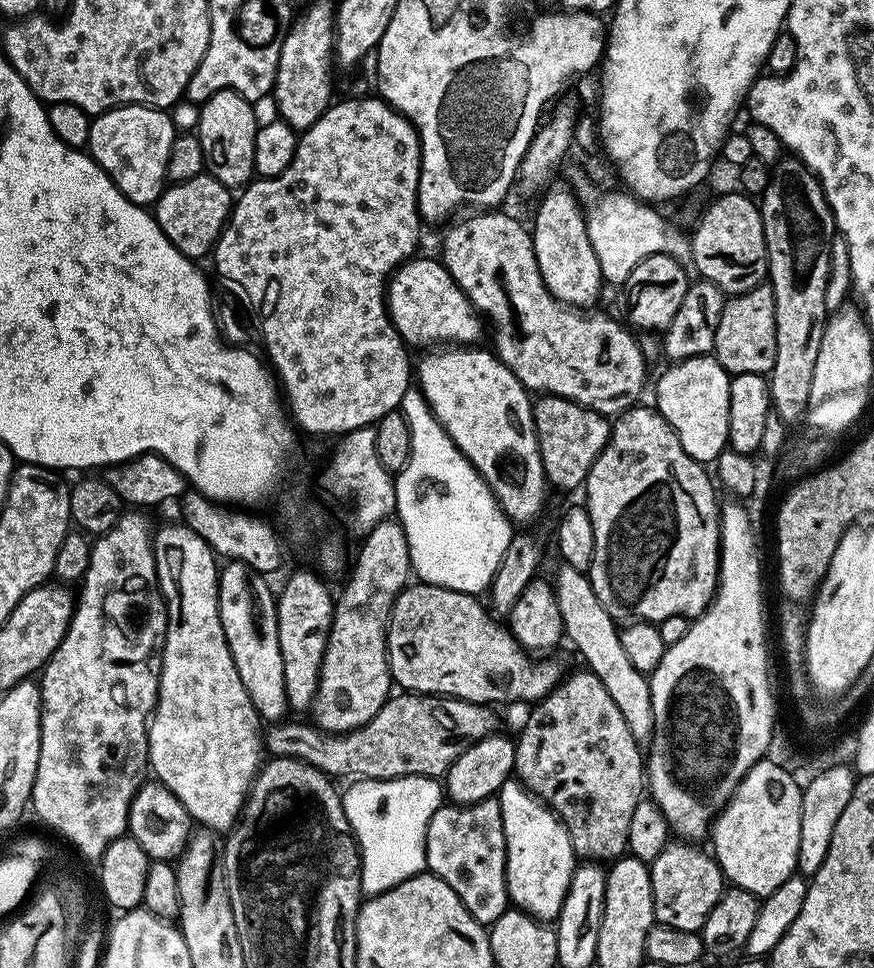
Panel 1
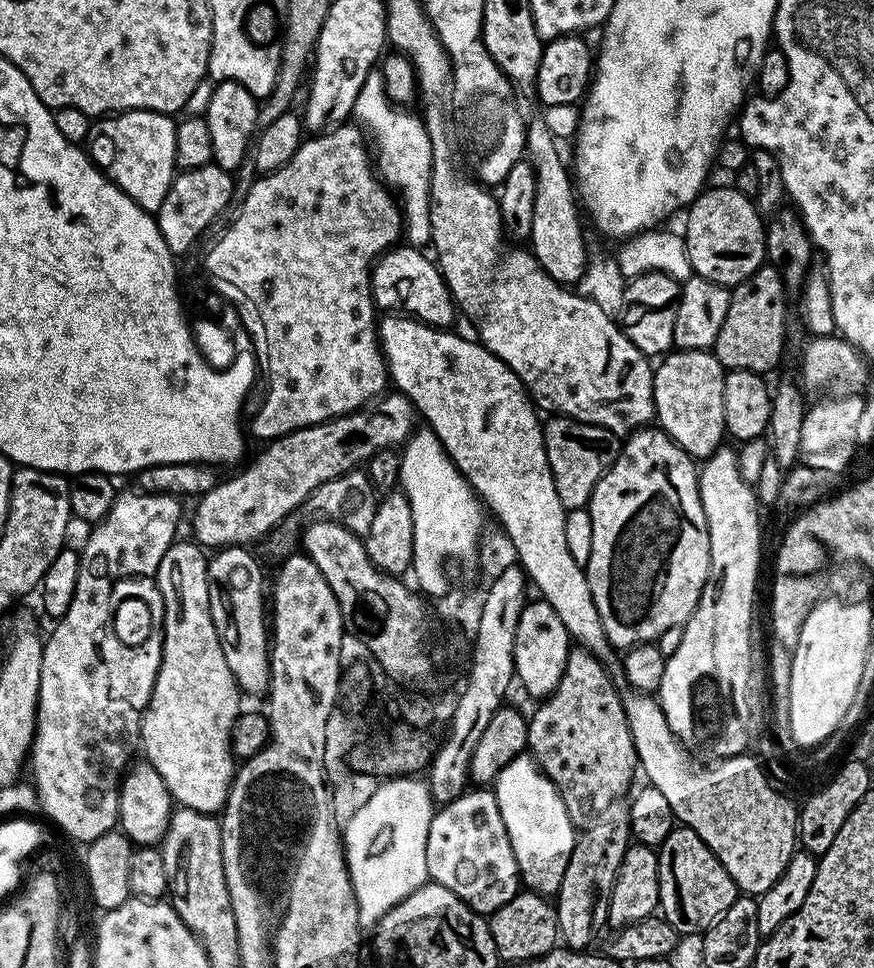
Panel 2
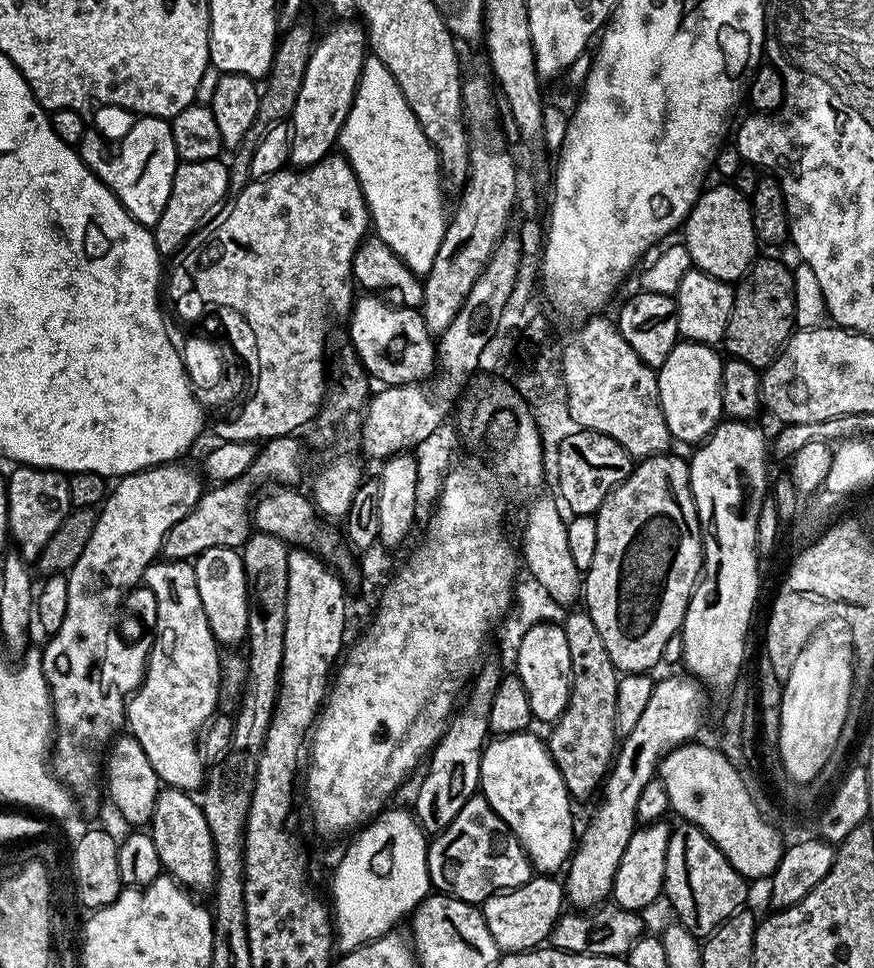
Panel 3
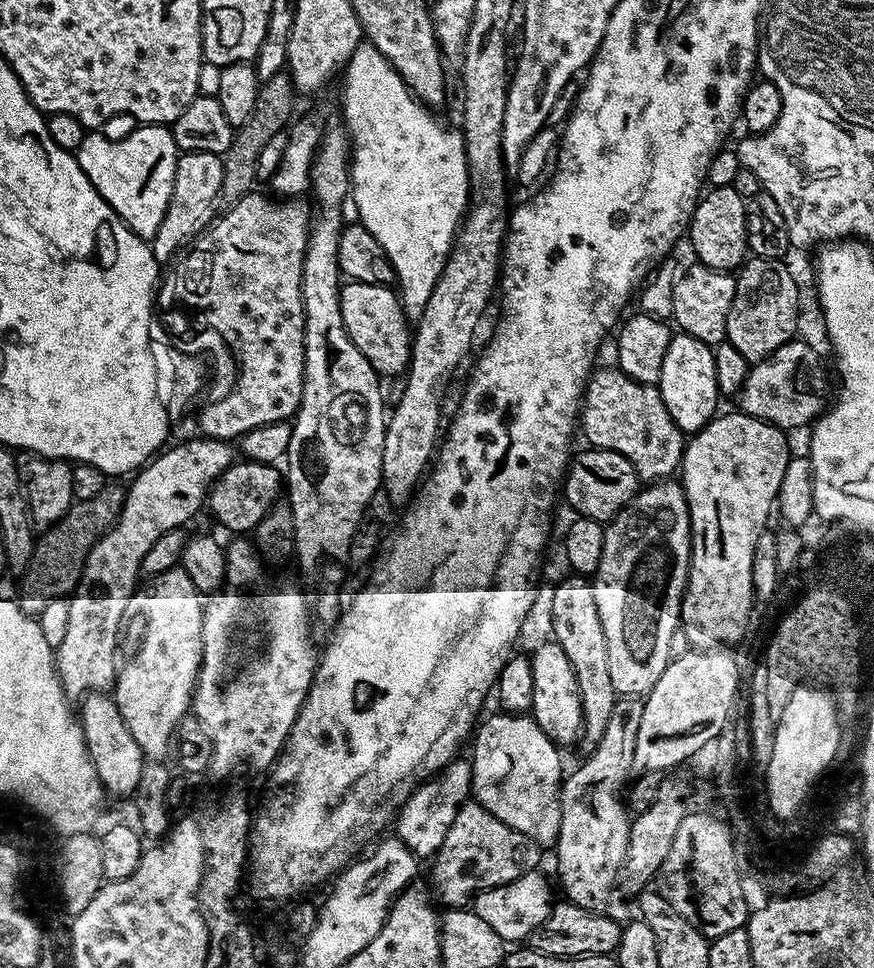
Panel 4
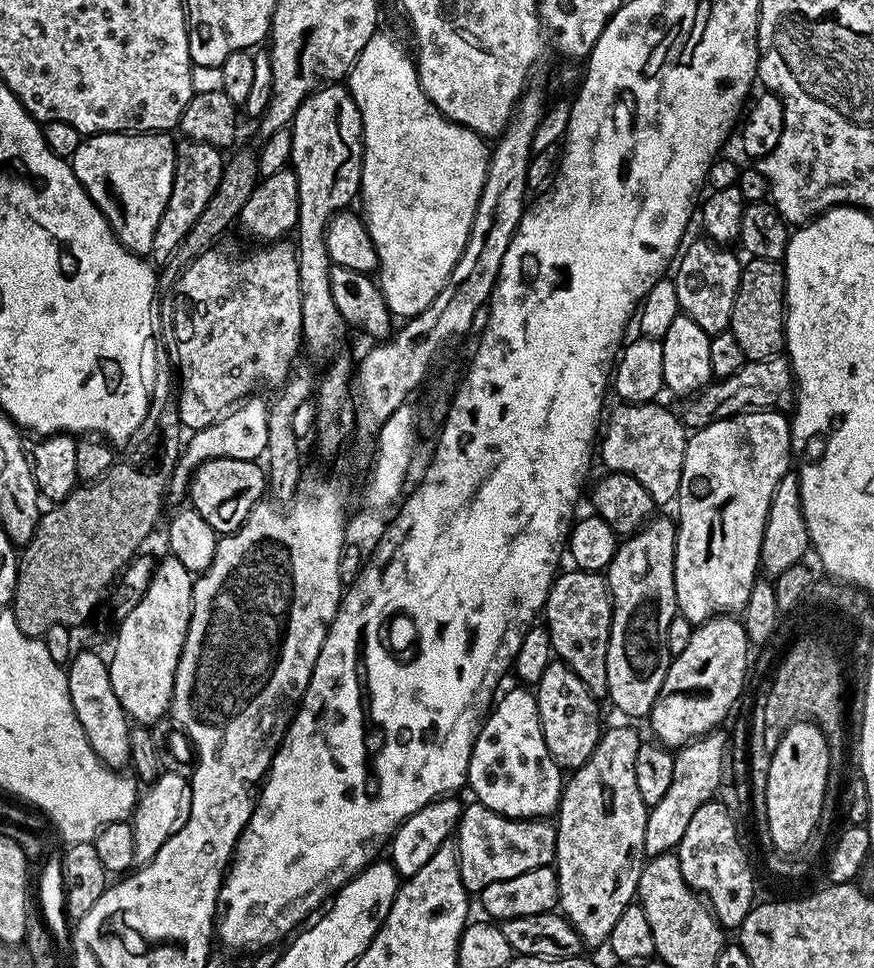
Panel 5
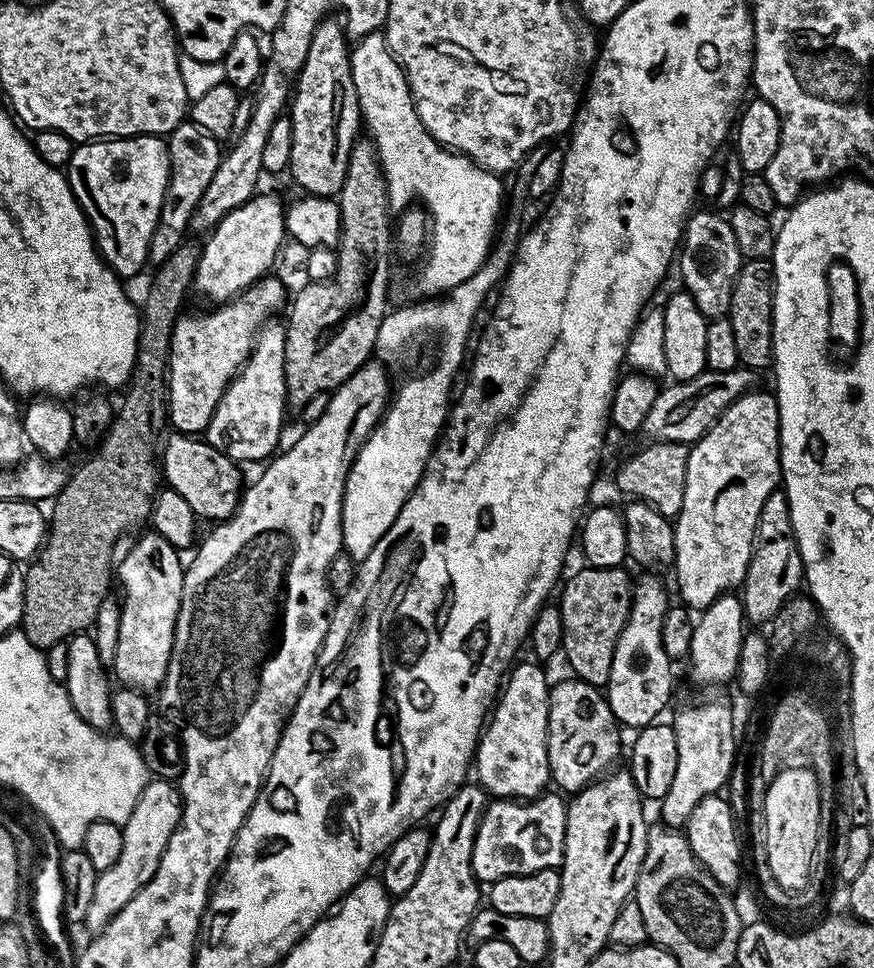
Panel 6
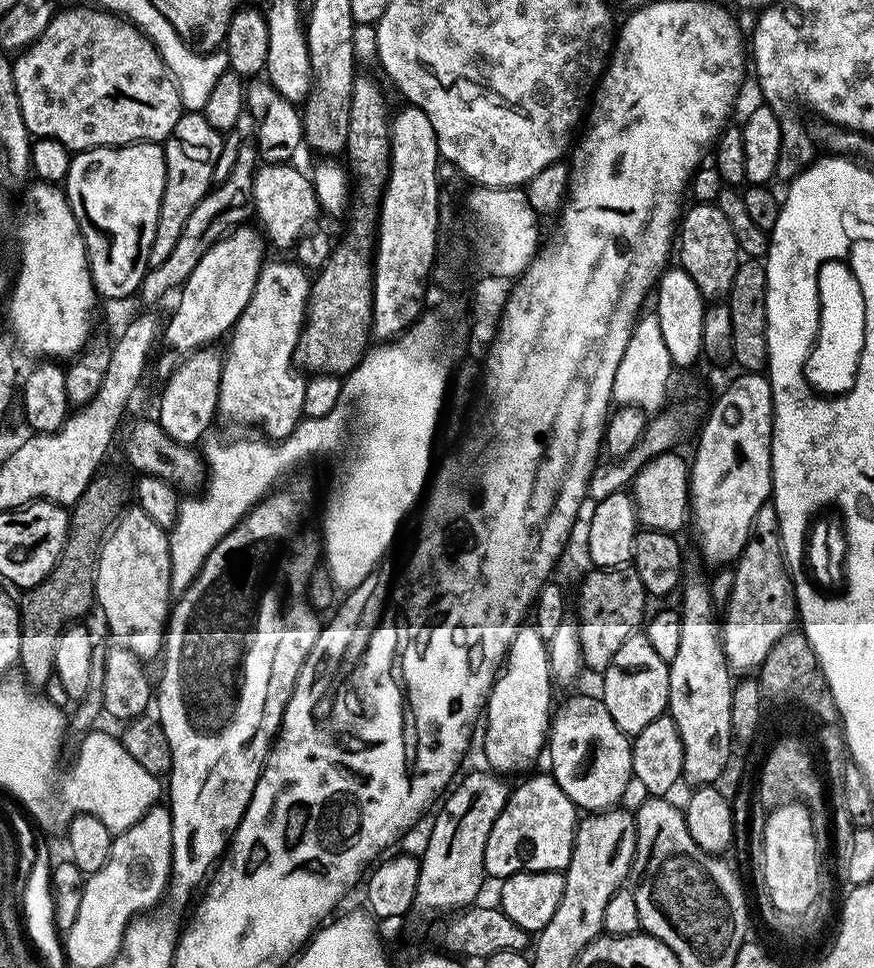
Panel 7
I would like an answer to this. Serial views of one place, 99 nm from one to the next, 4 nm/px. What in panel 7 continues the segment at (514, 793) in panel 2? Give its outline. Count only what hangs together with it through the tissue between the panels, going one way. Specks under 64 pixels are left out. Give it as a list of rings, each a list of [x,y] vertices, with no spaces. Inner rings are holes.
[[[522,626],[516,632],[508,656],[504,659],[504,667],[500,669],[488,695],[482,732],[484,728],[484,756],[491,771],[497,774],[527,773],[527,768],[539,756],[541,759],[548,739],[550,713],[554,708],[552,688],[554,677],[552,663],[548,661],[548,642],[542,638],[542,634],[538,634],[535,626]]]

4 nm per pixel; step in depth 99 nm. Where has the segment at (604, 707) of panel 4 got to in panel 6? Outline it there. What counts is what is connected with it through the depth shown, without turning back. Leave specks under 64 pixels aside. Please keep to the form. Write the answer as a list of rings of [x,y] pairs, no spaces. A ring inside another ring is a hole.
[[[584,566],[559,589],[558,607],[562,614],[562,656],[572,667],[571,675],[603,689],[610,678],[610,666],[614,666],[614,646],[632,605],[633,577],[628,577],[627,567],[594,568]]]

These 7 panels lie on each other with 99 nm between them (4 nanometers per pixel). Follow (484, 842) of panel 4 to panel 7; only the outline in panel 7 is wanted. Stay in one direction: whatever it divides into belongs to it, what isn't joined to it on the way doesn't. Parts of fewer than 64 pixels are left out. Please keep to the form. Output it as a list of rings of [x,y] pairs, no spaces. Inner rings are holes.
[[[551,774],[531,776],[509,791],[506,806],[494,818],[494,830],[486,838],[484,870],[497,881],[519,872],[564,872],[572,857],[578,823],[576,804],[566,798],[566,790]]]

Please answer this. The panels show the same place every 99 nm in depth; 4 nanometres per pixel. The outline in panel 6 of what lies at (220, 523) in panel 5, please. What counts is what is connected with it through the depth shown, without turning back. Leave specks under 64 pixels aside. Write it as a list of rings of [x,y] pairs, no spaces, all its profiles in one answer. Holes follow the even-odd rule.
[[[173,431],[172,437],[162,444],[162,480],[190,505],[190,510],[201,521],[219,522],[229,520],[240,505],[242,483],[240,484],[241,465],[231,460],[224,451],[210,446],[207,439],[192,434]]]

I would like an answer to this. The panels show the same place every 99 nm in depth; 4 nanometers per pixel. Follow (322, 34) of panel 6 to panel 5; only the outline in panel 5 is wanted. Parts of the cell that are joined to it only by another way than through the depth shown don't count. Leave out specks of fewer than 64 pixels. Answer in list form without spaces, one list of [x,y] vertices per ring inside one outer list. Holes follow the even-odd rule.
[[[328,82],[317,87],[298,106],[291,122],[292,159],[290,167],[298,178],[298,222],[294,229],[294,247],[298,258],[298,286],[302,298],[302,336],[306,346],[316,356],[330,356],[338,348],[346,325],[338,306],[334,306],[334,294],[330,288],[333,262],[326,250],[326,230],[336,212],[345,211],[352,199],[360,196],[360,175],[364,165],[364,127],[358,106],[351,92],[340,82]]]

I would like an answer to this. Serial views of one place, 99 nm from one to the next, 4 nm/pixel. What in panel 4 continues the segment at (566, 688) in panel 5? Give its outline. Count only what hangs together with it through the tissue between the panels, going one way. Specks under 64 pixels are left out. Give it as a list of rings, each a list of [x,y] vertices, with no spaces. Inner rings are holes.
[[[555,642],[547,643],[538,645],[530,652],[534,670],[534,698],[530,715],[546,738],[550,738],[557,746],[565,746],[581,739],[584,727],[582,698],[578,694],[578,678],[574,678],[574,666],[570,666],[570,658],[566,658],[562,646]]]

